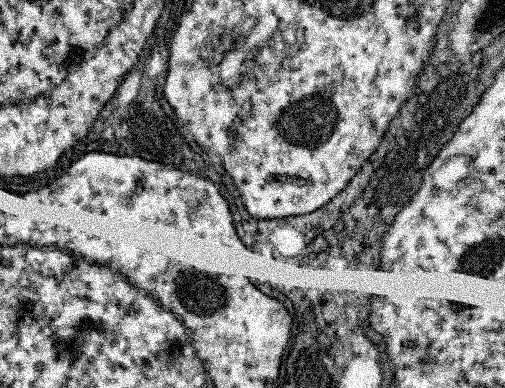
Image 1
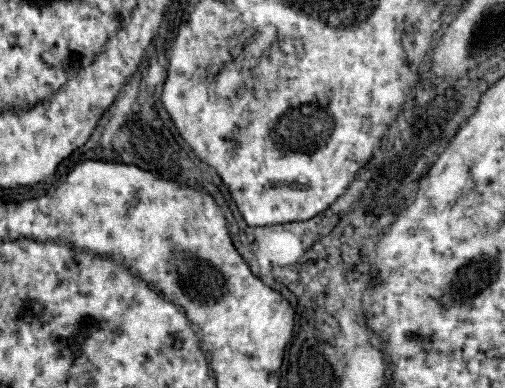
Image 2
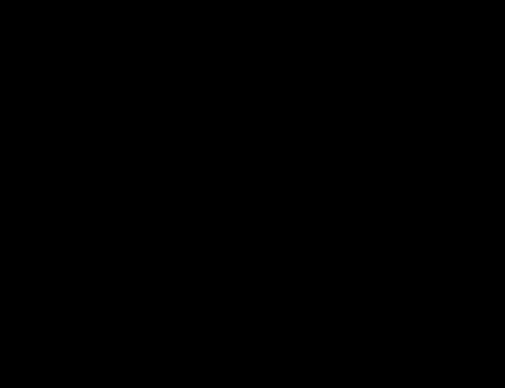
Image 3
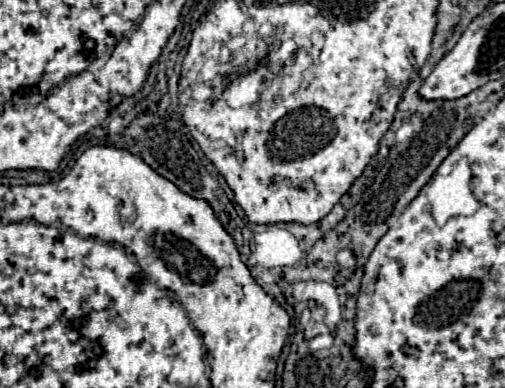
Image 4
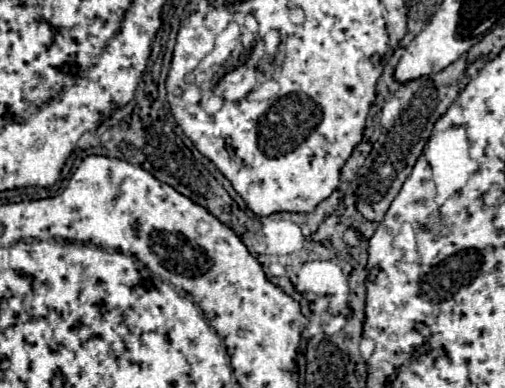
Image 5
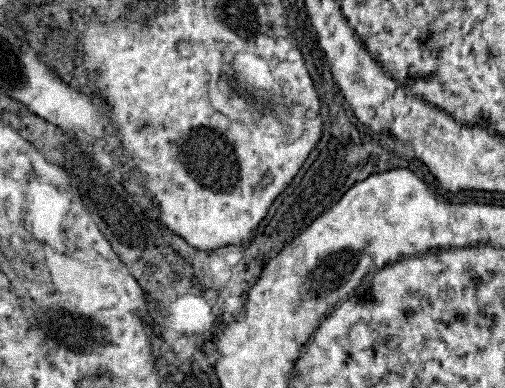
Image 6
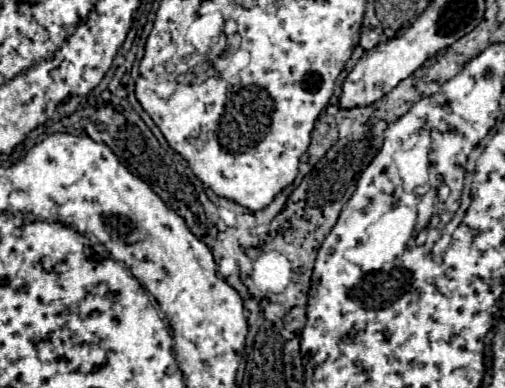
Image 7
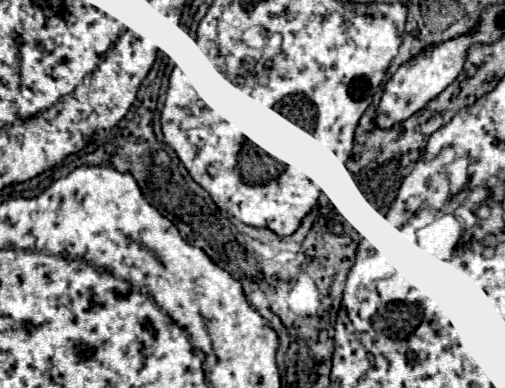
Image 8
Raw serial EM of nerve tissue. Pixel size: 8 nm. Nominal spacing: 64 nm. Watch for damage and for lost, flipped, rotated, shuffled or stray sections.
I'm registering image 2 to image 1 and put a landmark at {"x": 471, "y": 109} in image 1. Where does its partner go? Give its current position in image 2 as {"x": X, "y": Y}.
{"x": 468, "y": 120}

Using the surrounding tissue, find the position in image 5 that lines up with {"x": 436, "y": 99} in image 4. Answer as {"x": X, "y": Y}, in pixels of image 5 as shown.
{"x": 423, "y": 69}

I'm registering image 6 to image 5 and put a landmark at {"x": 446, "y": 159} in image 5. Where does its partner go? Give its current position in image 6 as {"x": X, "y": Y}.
{"x": 51, "y": 209}

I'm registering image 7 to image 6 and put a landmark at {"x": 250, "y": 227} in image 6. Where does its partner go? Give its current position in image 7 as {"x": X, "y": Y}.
{"x": 211, "y": 186}

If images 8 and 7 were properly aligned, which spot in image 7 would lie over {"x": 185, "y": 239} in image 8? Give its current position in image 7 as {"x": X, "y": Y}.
{"x": 161, "y": 205}

